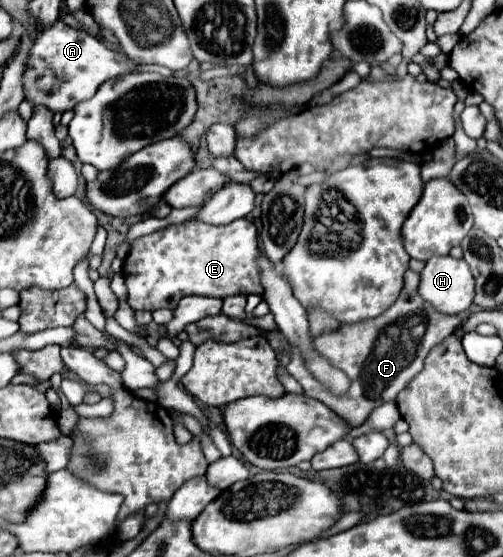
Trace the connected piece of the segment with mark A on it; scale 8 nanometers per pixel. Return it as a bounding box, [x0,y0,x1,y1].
[24,21,144,113]

